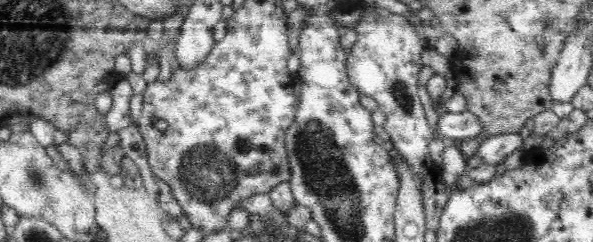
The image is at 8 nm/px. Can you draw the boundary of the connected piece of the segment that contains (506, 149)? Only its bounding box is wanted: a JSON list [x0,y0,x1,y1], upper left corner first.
[475,133,523,166]

